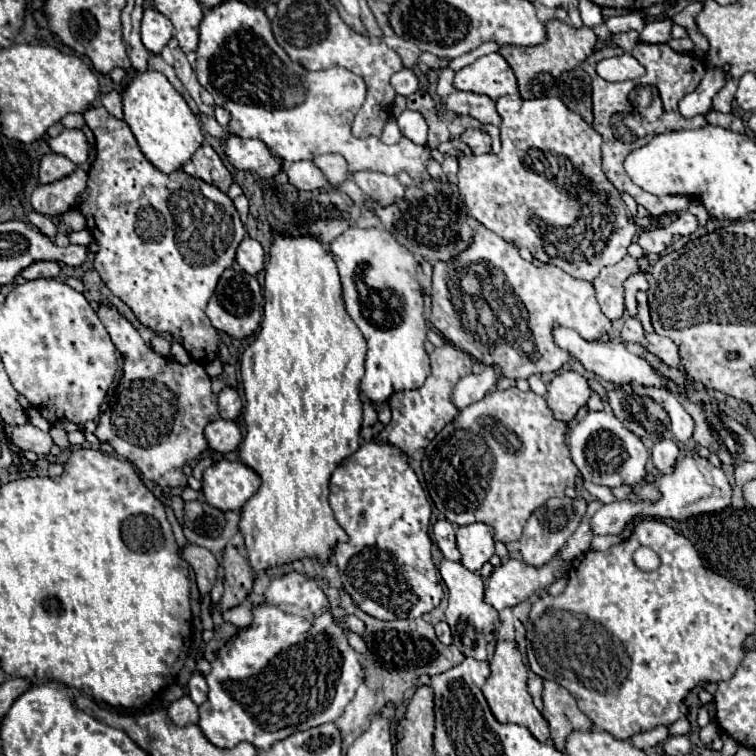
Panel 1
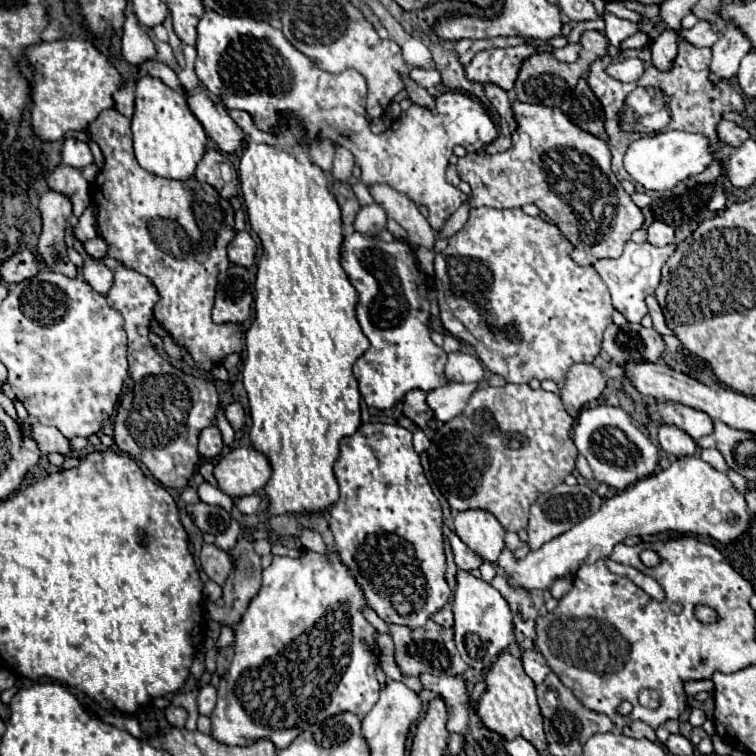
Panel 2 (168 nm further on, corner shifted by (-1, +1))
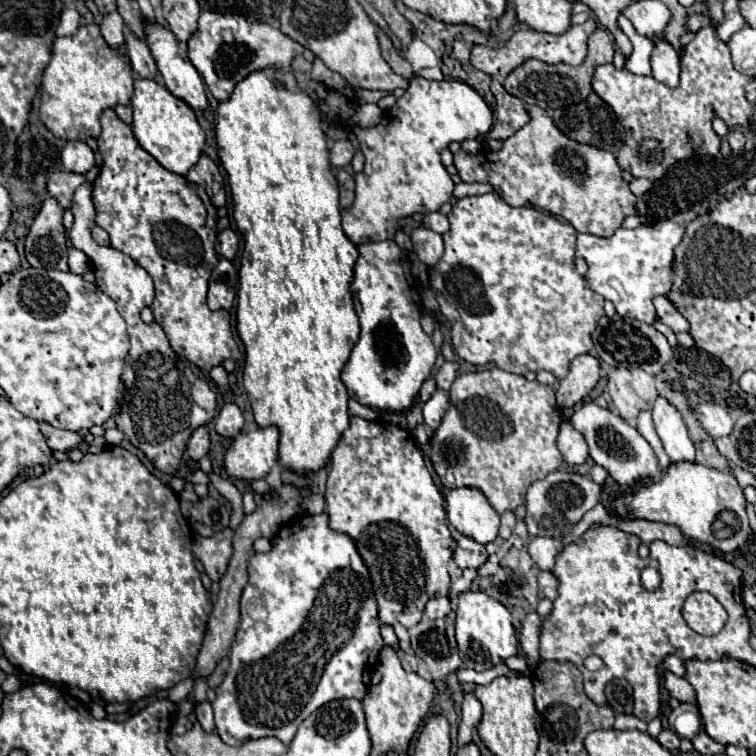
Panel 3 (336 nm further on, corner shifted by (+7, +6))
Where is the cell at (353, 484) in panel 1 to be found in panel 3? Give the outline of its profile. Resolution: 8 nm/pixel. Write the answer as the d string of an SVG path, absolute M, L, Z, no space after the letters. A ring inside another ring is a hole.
M352 415L350 427L342 433L338 447L332 453L332 469L328 473L324 499L330 529L352 537L364 565L368 565L380 621L386 625L400 623L404 627L414 627L424 613L426 601L432 597L444 597L448 593L452 537L442 507L444 499L434 485L412 435L402 427L366 421Z

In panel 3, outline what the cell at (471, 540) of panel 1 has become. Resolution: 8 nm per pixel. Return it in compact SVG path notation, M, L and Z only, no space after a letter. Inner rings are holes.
M452 489L446 491L446 515L452 527L462 535L486 545L498 537L500 515L490 507L488 499L478 489Z

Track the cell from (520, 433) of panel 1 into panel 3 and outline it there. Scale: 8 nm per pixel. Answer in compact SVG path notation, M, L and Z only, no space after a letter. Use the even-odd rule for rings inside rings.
M500 369L462 373L452 383L450 407L442 417L440 427L430 437L428 457L442 481L442 487L480 489L498 515L504 511L514 511L524 503L526 489L534 481L544 479L552 471L558 471L564 463L562 453L556 447L556 437L562 423L558 411L560 409L554 399L554 389L540 385L538 381L526 381L522 375L512 375Z

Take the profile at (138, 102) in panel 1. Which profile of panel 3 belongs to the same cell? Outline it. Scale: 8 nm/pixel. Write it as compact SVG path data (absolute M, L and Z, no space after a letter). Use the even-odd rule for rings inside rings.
M136 79L134 81L134 95L132 95L132 131L136 141L144 151L148 151L164 169L176 173L176 175L186 175L188 169L198 161L202 155L206 137L202 127L196 121L194 111L174 97L162 83L154 79Z

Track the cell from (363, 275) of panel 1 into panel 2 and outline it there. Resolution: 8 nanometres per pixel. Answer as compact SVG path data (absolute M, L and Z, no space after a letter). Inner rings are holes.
M352 232L342 244L342 266L360 294L356 316L370 340L370 348L354 364L354 378L364 402L370 408L388 410L402 402L410 390L428 392L446 386L446 352L430 340L430 302L412 246L400 240L382 242Z

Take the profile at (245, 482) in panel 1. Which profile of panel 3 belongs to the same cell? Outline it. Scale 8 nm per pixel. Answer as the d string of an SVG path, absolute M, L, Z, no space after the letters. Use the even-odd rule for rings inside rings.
M276 427L254 429L250 433L238 433L222 455L224 471L232 479L246 479L246 481L266 477L270 467L276 463L276 459L278 459L278 429Z

